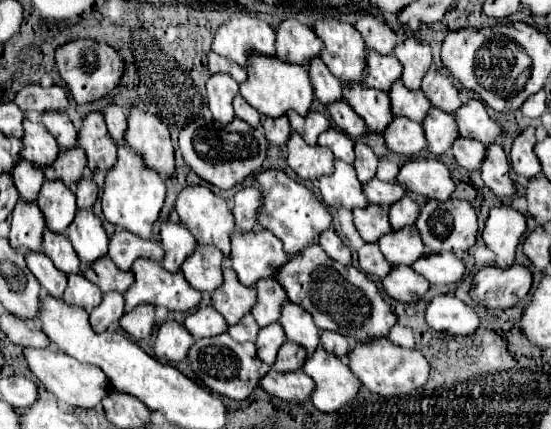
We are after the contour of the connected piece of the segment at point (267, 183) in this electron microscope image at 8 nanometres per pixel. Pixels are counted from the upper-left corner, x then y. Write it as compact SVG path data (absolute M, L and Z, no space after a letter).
M261 170L255 176L255 184L263 192L263 204L259 206L259 226L273 232L281 242L283 250L293 256L307 246L319 242L319 232L331 226L331 214L321 200L315 198L313 190L305 184L289 178L283 170Z

